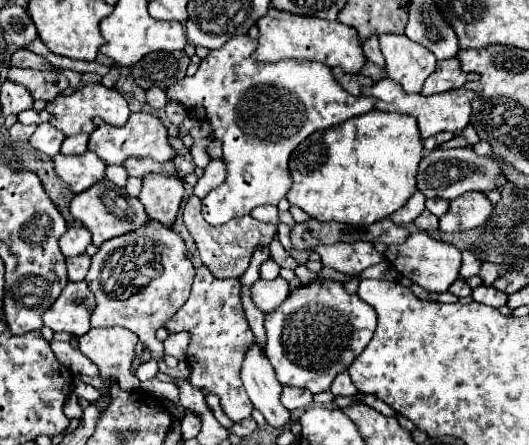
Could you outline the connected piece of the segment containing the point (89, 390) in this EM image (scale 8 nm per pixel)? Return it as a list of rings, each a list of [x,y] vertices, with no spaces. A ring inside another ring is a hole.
[[[77,381],[77,383],[75,383],[73,393],[75,393],[77,397],[87,399],[87,401],[95,401],[95,399],[97,399],[97,389],[91,387],[91,385],[87,385],[87,383],[83,383],[83,381]]]

